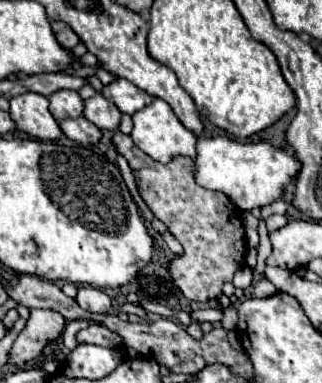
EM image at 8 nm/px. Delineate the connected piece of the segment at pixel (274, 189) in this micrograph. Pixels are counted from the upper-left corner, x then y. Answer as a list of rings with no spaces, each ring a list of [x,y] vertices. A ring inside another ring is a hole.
[[[226,135],[222,137],[202,137],[196,143],[194,157],[194,179],[198,185],[220,191],[232,199],[240,209],[250,211],[252,207],[264,207],[276,201],[284,189],[290,185],[300,169],[294,155],[274,149],[270,143],[240,143]]]

